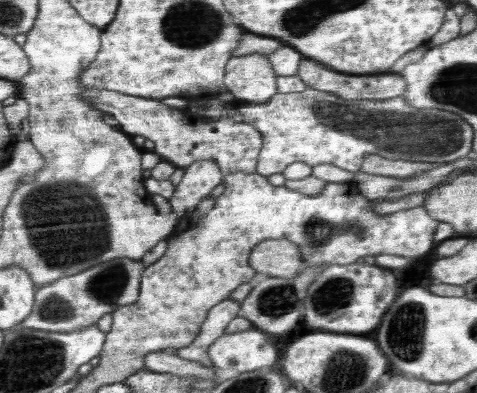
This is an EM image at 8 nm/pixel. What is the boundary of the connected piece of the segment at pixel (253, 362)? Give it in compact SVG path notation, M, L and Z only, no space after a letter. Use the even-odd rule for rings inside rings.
M252 328L244 332L224 333L208 347L208 360L218 369L253 372L270 367L278 360L274 336Z

